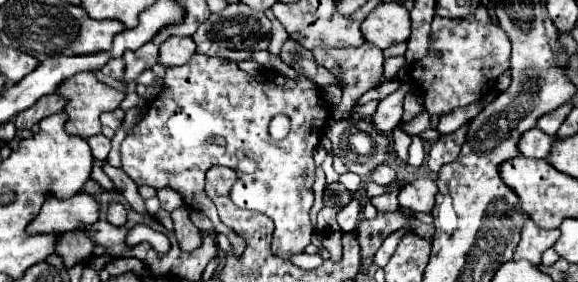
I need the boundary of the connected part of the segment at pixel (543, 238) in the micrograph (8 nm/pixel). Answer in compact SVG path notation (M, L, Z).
M527 222L527 226L523 228L519 246L515 248L515 260L529 260L533 266L541 264L541 256L547 248L551 248L555 244L555 240L559 238L559 230L543 230L539 226L535 226L535 222Z

